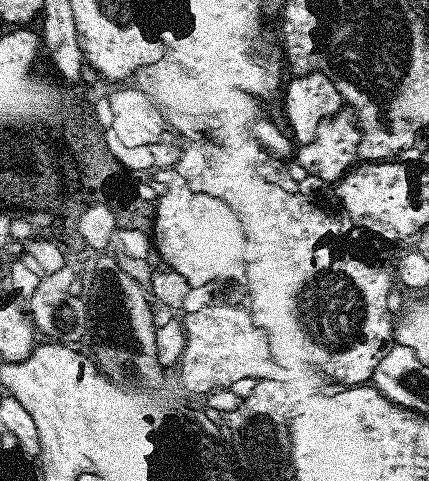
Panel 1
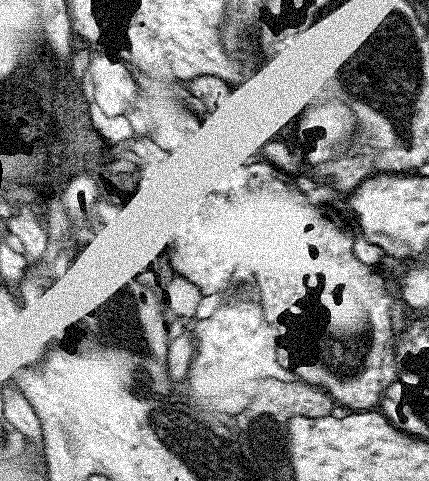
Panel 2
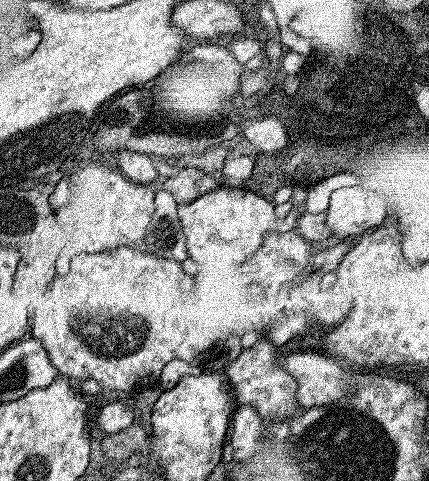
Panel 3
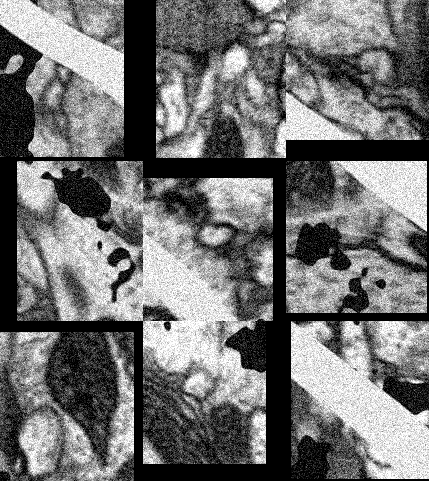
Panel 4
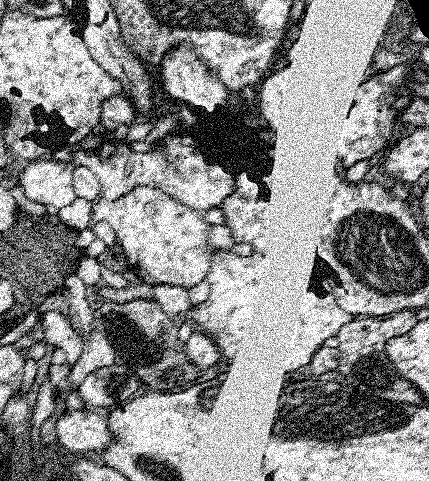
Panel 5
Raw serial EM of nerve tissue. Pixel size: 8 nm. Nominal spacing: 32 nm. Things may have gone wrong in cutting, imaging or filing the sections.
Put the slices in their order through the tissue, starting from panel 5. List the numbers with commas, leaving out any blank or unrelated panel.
5, 4, 2, 1, 3

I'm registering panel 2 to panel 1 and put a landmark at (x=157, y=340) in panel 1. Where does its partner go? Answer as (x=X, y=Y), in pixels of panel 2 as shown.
(x=169, y=349)

